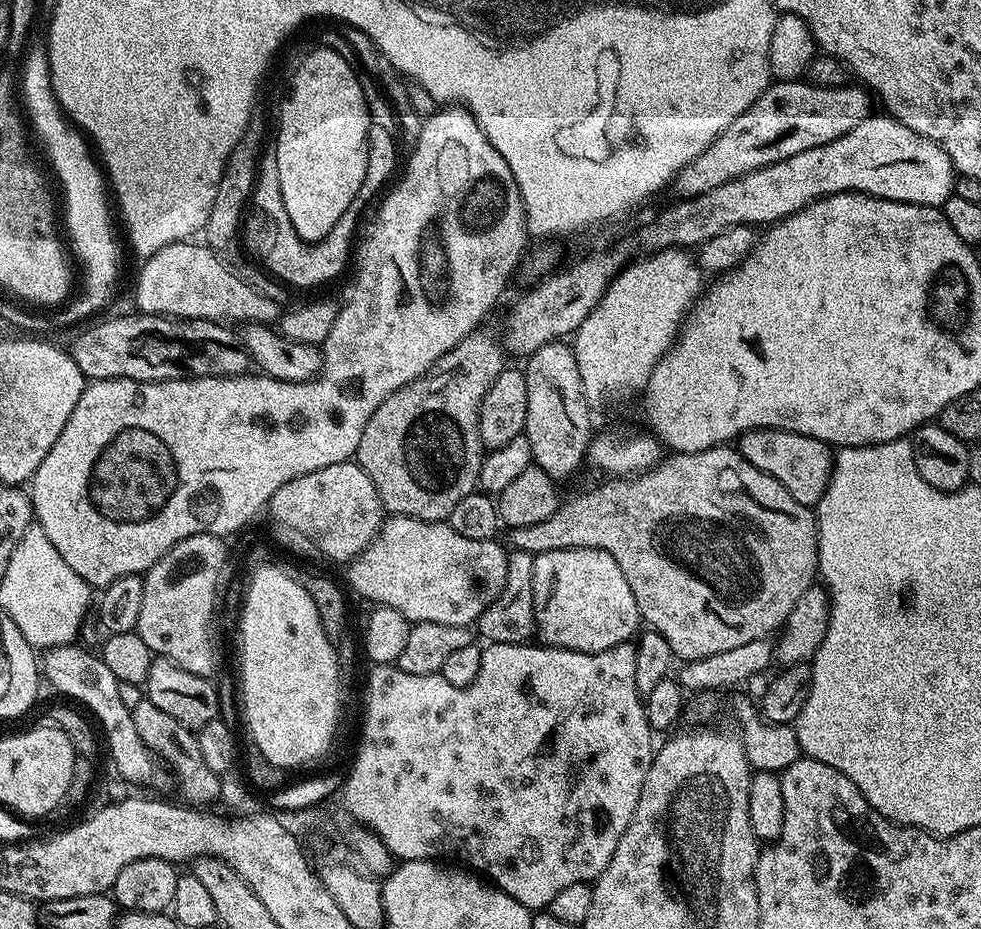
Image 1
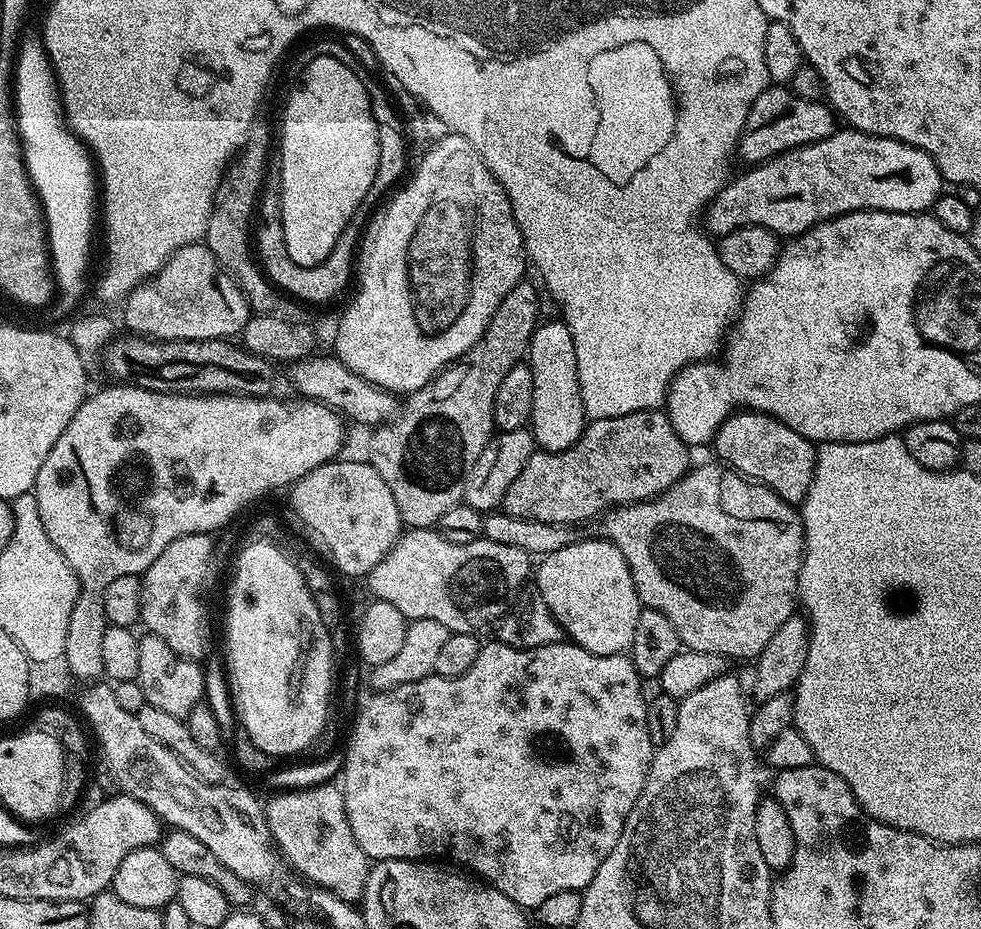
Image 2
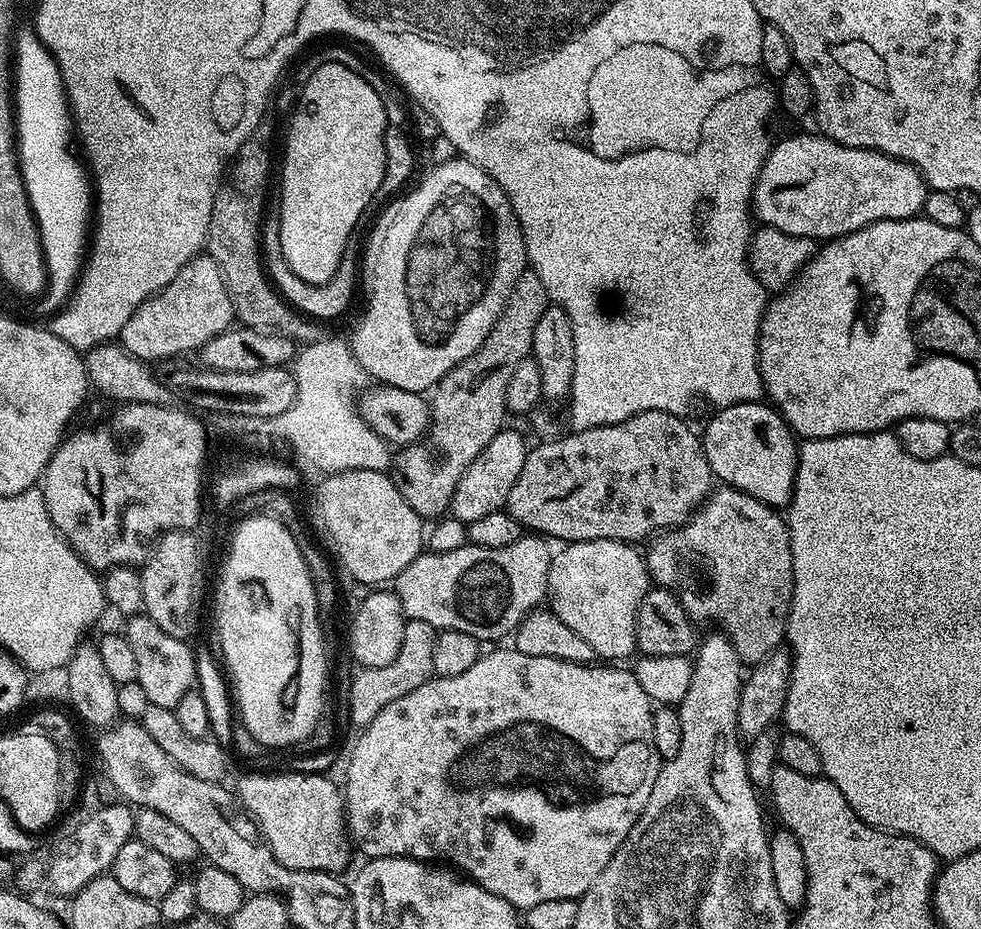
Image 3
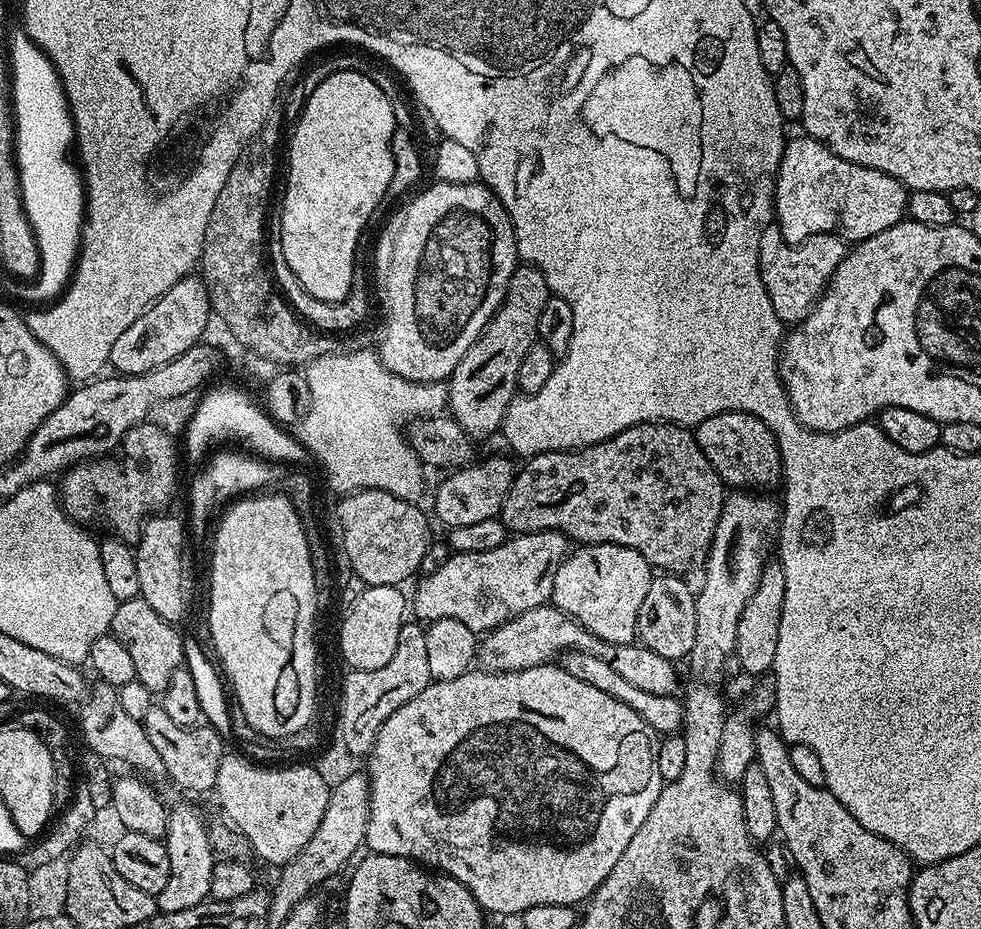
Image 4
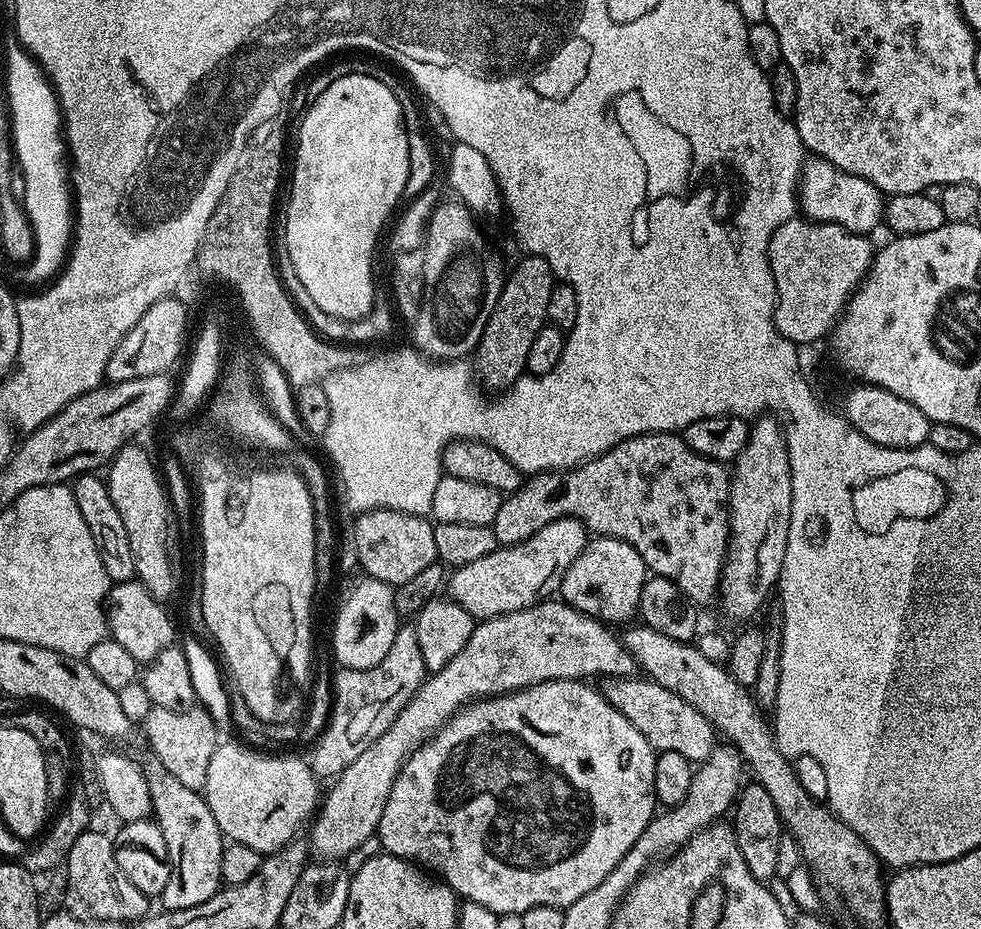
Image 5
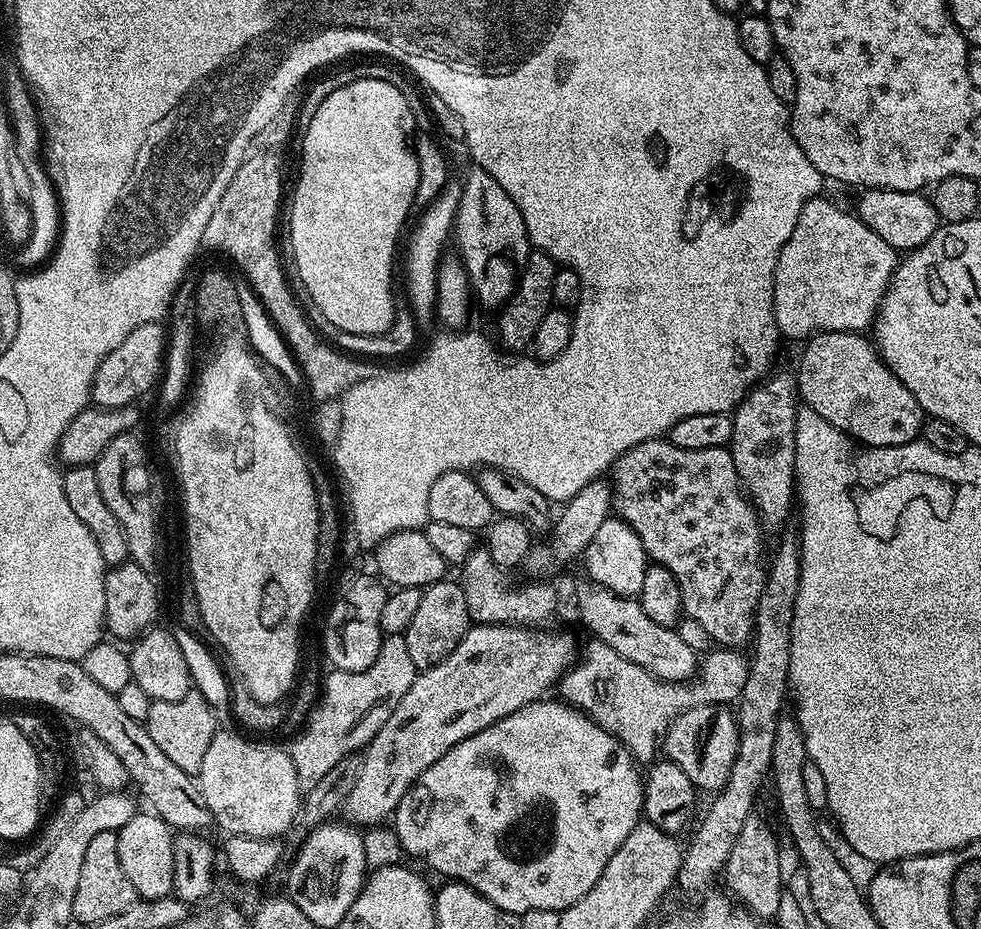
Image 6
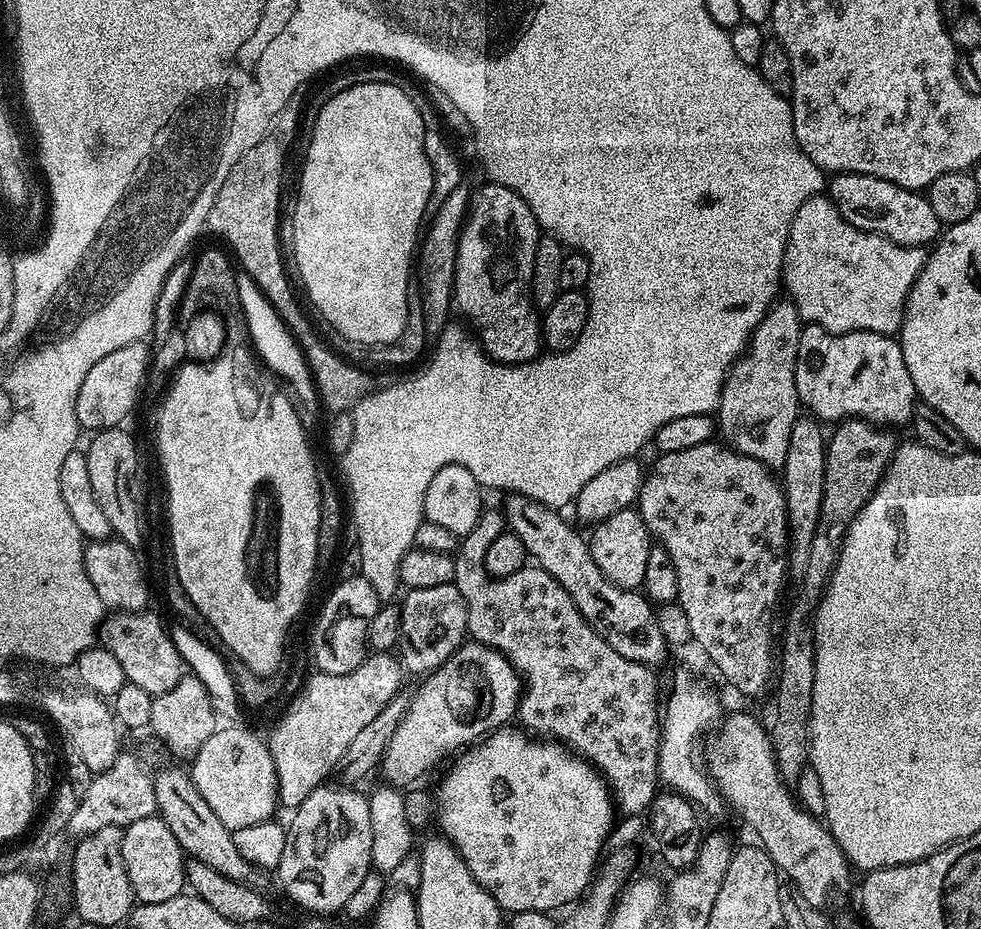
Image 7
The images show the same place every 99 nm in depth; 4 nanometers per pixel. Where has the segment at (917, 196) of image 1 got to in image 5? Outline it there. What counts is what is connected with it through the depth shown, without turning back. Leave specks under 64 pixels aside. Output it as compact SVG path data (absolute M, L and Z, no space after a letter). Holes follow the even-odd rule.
M817 156L805 159L804 169L800 171L798 208L807 219L837 224L851 232L872 234L876 227L881 227L884 219L885 203L885 197L880 189L874 186L874 182L866 182L866 178L858 178L858 174L850 174L846 170L838 170L838 166L834 166Z

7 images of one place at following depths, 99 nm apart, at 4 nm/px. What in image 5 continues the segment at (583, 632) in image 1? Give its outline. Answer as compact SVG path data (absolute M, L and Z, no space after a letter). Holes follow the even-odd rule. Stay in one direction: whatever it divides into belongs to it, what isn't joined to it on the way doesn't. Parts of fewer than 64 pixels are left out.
M596 536L589 539L582 554L570 562L558 592L564 603L571 608L593 616L595 620L602 620L609 626L617 626L631 621L637 615L645 579L646 569L634 546L618 538Z

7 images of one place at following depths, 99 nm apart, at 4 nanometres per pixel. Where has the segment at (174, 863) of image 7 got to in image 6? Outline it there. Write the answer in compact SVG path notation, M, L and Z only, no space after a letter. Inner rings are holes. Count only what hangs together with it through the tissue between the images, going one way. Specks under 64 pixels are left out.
M148 810L137 811L126 826L116 833L118 838L118 862L122 862L122 874L130 878L137 897L141 900L157 900L173 895L174 886L174 832L162 817Z

